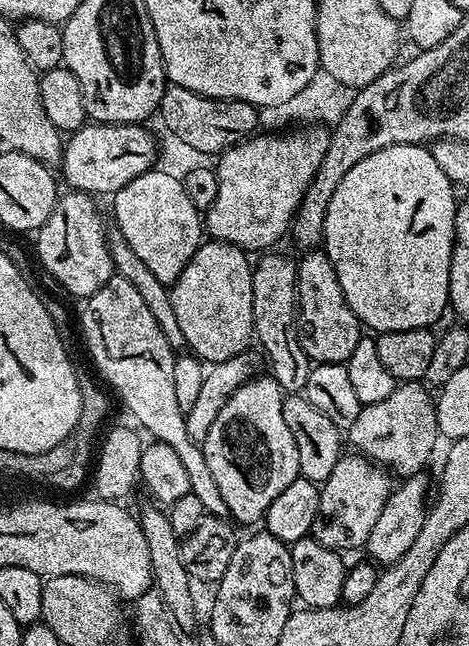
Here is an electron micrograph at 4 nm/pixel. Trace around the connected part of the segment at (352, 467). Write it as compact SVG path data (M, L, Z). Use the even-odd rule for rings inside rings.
M341 455L334 470L330 470L330 478L326 478L320 488L320 505L310 536L327 548L363 549L370 538L370 530L374 530L382 514L382 506L386 506L388 495L394 491L393 477L381 465L366 456L351 455Z

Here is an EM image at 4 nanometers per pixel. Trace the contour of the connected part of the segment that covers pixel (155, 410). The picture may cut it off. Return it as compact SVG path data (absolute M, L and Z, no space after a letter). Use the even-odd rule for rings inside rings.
M113 274L83 304L84 313L80 320L78 316L78 324L84 327L88 352L96 363L95 371L104 375L103 383L116 391L117 398L137 420L135 423L145 433L148 431L153 441L170 446L178 454L190 477L190 492L202 502L205 513L227 517L228 507L222 499L222 493L218 491L214 474L210 474L204 449L190 438L184 421L186 414L178 406L178 397L174 394L174 362L177 353L166 342L162 330L158 330L158 322L154 322L154 314L150 314L138 290L134 290L126 278Z

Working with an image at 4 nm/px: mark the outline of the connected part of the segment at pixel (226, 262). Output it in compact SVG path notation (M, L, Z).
M209 239L201 243L194 258L190 258L186 270L182 270L182 274L170 286L174 315L178 318L178 327L182 329L184 343L190 349L191 355L205 365L211 366L218 362L226 362L226 358L234 358L240 352L245 351L249 347L248 340L250 344L253 339L252 269L249 253L243 248L221 240Z

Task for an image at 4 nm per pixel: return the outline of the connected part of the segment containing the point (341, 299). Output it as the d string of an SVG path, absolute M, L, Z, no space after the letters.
M308 250L303 255L296 266L298 316L308 323L308 332L306 328L300 333L302 350L309 361L317 364L343 364L354 354L354 346L358 346L362 325L354 310L350 310L342 286L338 286L338 274L334 274L328 255L322 250Z

